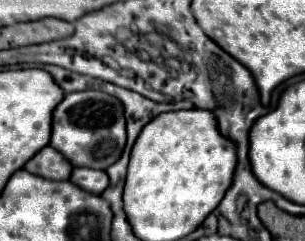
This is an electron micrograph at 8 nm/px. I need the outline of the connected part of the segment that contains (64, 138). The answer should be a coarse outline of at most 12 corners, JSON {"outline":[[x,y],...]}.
{"outline":[[65,95],[49,145],[75,167],[107,169],[125,149],[121,101]]}

